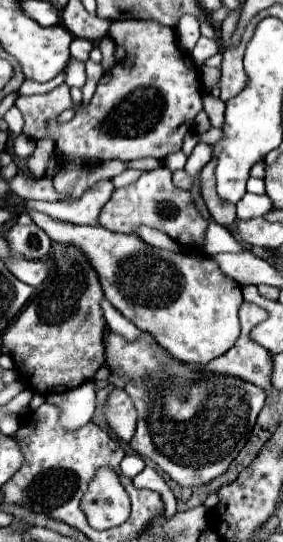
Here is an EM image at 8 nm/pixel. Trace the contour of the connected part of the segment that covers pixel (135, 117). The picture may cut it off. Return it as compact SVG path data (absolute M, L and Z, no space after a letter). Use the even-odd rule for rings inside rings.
M114 21L108 35L116 45L124 47L126 55L120 63L116 63L110 71L106 71L96 87L96 93L88 105L74 105L68 93L68 85L60 85L44 95L20 95L16 99L16 107L24 115L24 135L30 139L50 137L54 141L56 151L62 159L94 165L110 159L130 161L142 157L164 159L168 153L178 151L182 147L182 139L194 127L194 117L202 111L202 93L200 93L200 77L198 67L194 69L194 61L190 55L176 49L176 33L172 27L164 27L154 21ZM66 109L74 109L74 119L68 123L60 123L58 115Z

